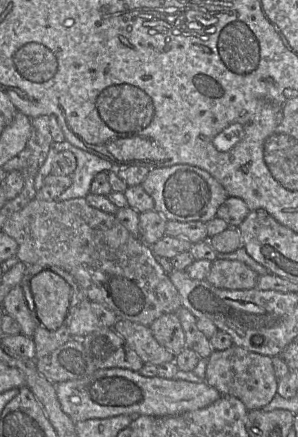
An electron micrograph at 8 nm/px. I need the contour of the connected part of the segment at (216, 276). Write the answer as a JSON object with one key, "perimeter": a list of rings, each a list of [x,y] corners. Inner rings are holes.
{"perimeter":[[[217,258],[205,280],[221,289],[248,290],[256,288],[258,277],[256,271],[239,260]]]}

